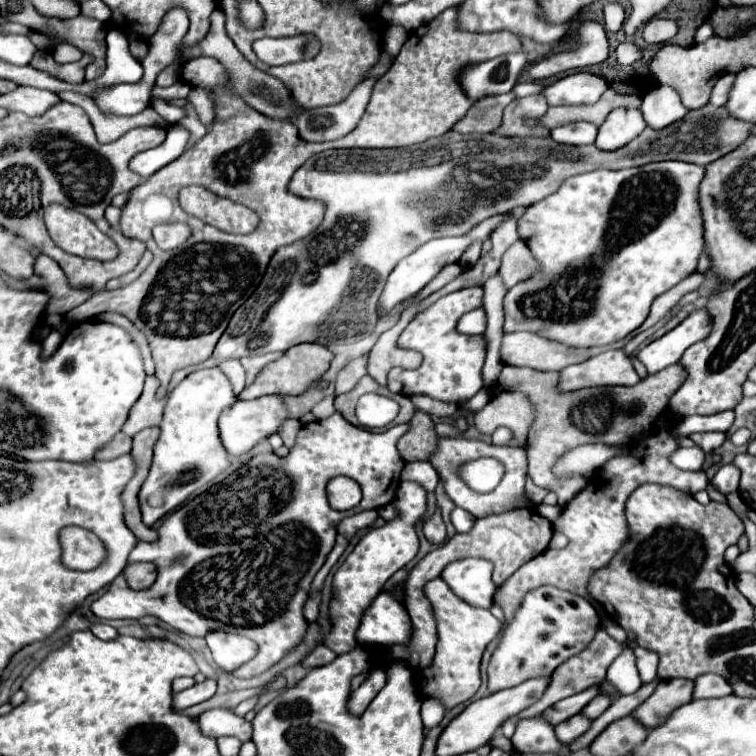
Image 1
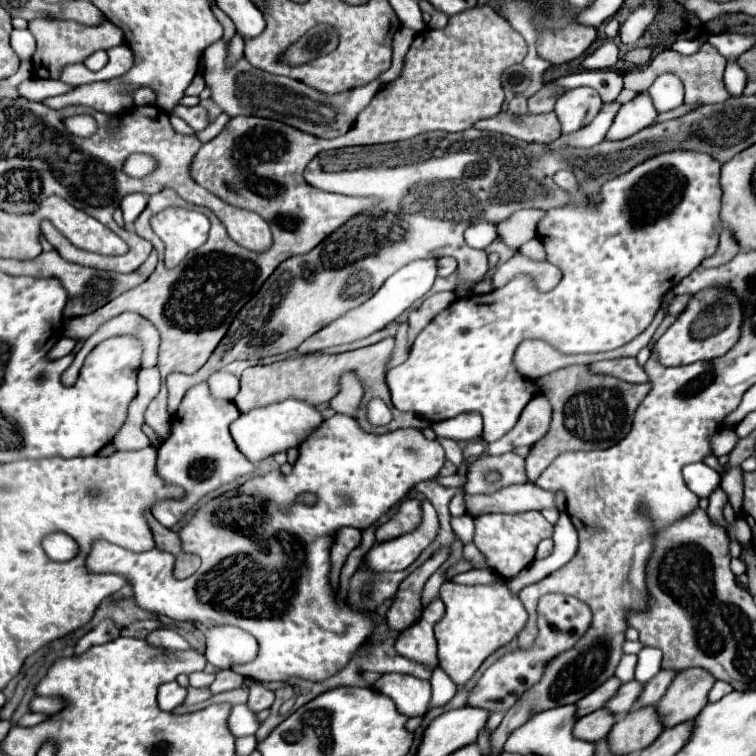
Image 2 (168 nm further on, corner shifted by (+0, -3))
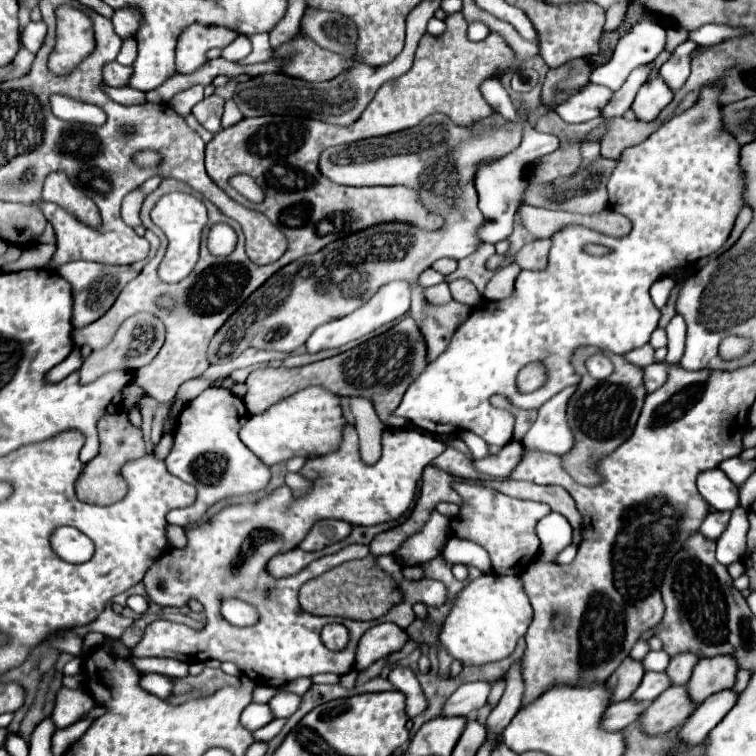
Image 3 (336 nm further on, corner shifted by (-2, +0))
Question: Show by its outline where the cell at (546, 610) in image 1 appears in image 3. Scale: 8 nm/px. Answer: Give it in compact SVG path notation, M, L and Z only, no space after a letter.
M470 682L462 684L444 704L442 716L472 716L478 708L486 704L486 698L490 694L488 682Z

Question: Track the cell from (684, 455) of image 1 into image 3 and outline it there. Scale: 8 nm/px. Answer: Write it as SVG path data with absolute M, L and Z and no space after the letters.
M720 468L702 472L698 476L698 492L708 500L708 504L714 510L732 512L734 508L740 506L738 488L734 486L734 482Z

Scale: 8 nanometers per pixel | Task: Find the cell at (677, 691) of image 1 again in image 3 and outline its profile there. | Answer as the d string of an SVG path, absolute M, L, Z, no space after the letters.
M712 656L712 658L700 658L696 664L692 678L688 682L690 698L700 704L708 696L732 688L736 682L736 660L732 656Z

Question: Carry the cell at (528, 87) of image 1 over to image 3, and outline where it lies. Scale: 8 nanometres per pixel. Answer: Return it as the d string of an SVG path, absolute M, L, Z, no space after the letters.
M650 18L638 20L630 32L618 40L612 58L594 68L590 82L618 90L636 66L652 62L664 50L664 42L666 30L658 22Z

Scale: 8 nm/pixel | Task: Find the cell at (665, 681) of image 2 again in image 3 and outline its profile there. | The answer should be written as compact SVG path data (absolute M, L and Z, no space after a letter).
M682 652L680 656L672 656L670 666L666 670L666 674L672 680L672 684L688 684L690 676L692 676L692 670L694 670L698 660L700 658L692 656L692 652Z

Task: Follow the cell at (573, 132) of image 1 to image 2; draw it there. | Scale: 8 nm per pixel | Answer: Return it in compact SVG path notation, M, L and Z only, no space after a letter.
M576 87L564 91L555 103L554 111L562 123L562 135L586 127L598 115L602 99L592 87Z

